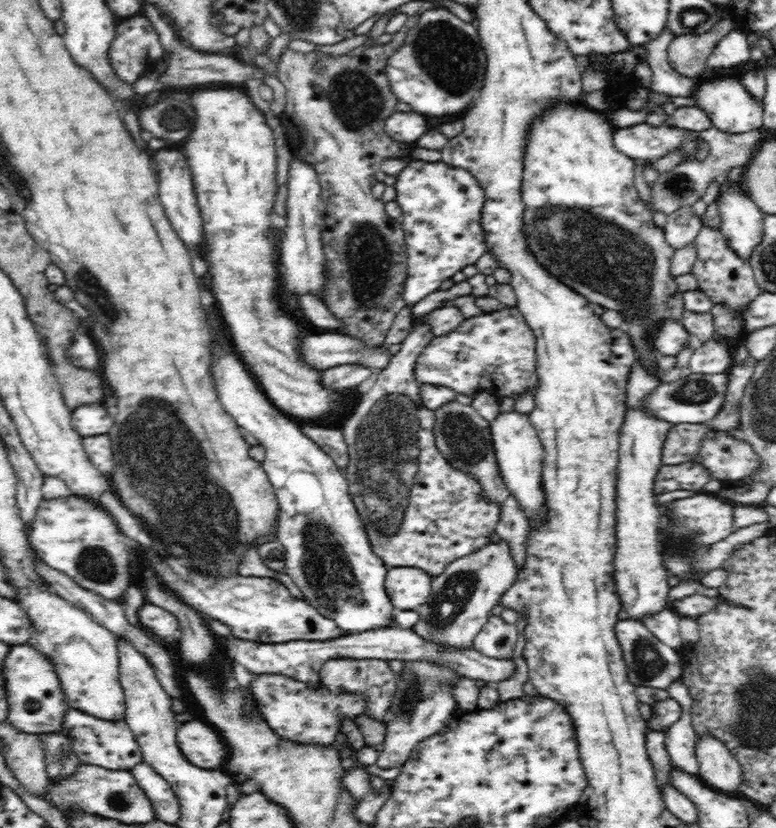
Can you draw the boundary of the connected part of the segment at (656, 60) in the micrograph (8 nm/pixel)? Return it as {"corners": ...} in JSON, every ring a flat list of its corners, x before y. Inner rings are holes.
{"corners":[[666,27,654,40,647,42,647,63,653,72,648,90,670,97,692,97,700,79,682,76,670,66,666,50,675,34]]}

